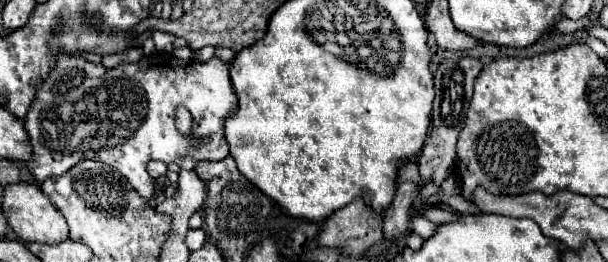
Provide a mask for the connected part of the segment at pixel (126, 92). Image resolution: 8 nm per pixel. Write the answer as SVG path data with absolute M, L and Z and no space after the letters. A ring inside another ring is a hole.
M156 53L148 57L144 55L136 63L120 63L114 69L106 69L102 63L96 65L86 61L84 57L60 55L54 69L48 73L42 85L38 85L34 103L30 105L30 111L24 119L24 127L34 147L34 159L28 161L28 167L34 179L42 183L50 175L66 173L82 159L102 161L116 167L140 193L140 197L150 199L154 193L154 185L150 185L150 175L146 173L148 161L158 159L172 163L172 159L176 157L176 161L180 159L180 169L194 169L194 163L198 163L200 159L222 161L230 153L224 135L224 119L238 107L236 101L238 97L230 81L230 63L218 57L212 57L206 63L196 63L192 59L184 61L172 57L170 53ZM178 105L184 105L192 115L192 137L198 139L196 147L190 137L180 135L174 127L174 111Z

